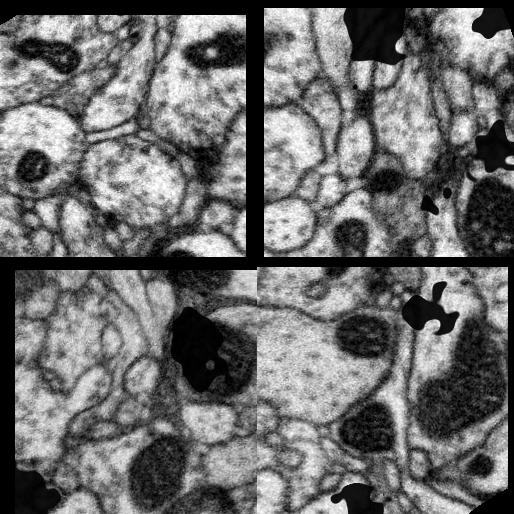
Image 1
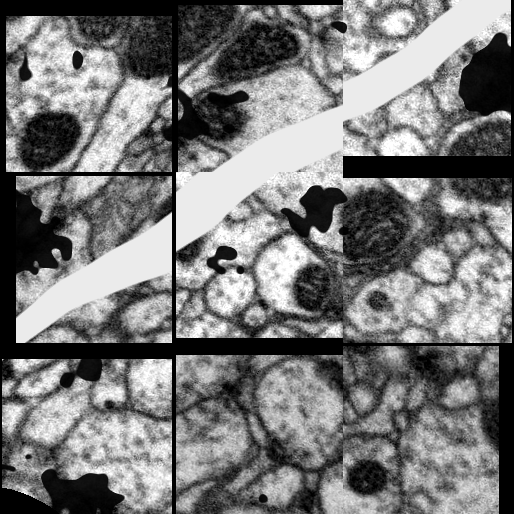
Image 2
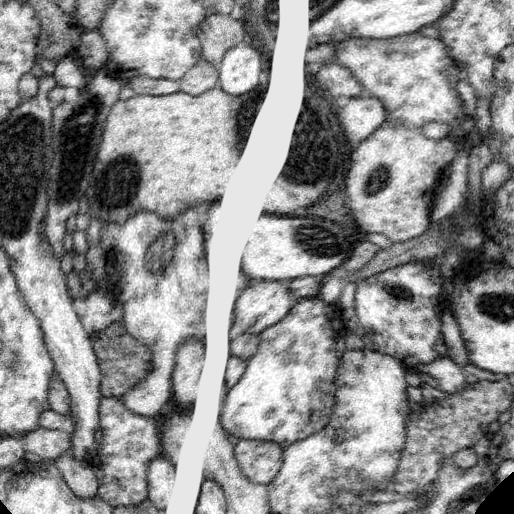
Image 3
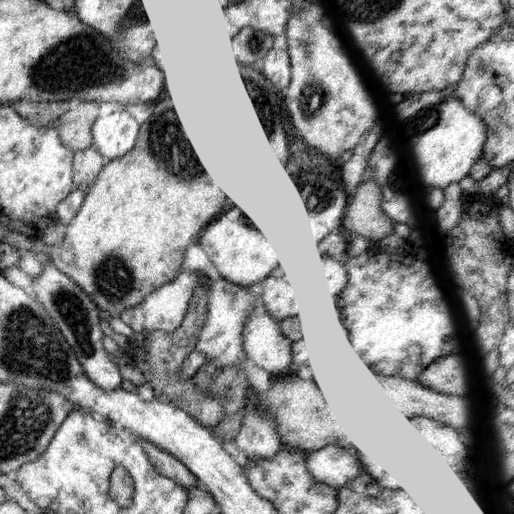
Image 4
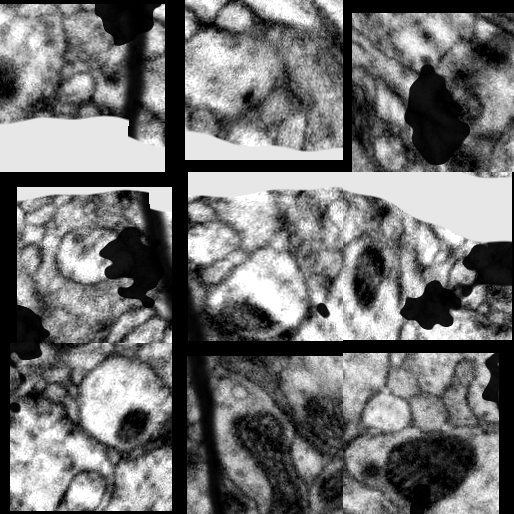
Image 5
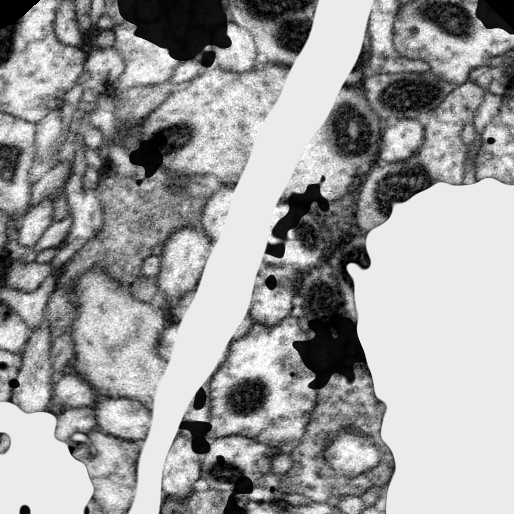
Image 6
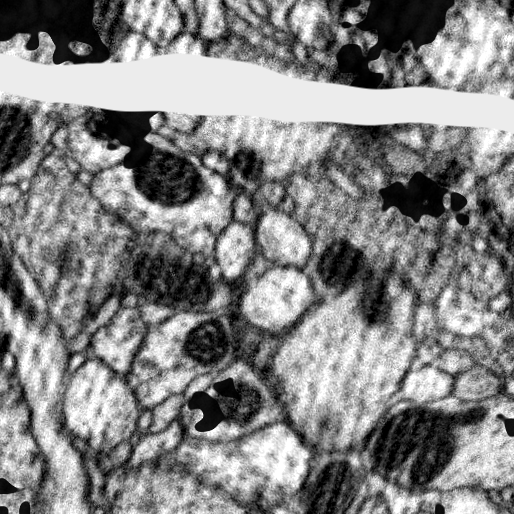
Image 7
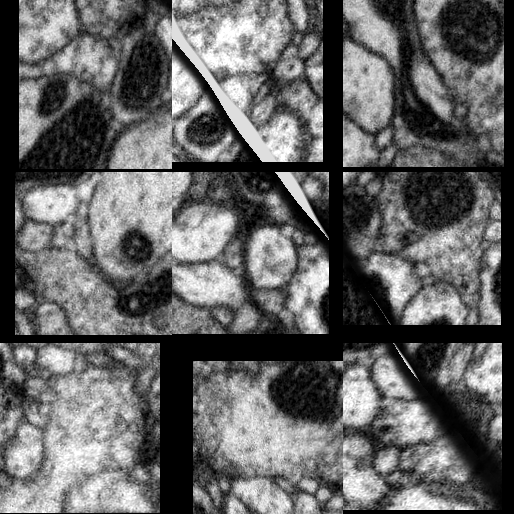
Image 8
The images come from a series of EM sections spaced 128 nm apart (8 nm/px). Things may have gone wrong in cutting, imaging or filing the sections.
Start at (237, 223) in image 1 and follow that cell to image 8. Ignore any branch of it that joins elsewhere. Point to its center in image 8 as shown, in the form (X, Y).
(269, 258)

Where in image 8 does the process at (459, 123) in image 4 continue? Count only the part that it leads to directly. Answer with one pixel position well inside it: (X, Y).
(362, 84)

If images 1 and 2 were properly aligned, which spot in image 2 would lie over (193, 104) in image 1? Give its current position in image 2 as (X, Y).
(199, 435)

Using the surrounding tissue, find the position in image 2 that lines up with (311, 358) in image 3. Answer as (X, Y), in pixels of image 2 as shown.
(204, 375)

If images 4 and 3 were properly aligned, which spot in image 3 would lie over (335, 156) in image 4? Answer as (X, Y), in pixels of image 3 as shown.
(362, 229)

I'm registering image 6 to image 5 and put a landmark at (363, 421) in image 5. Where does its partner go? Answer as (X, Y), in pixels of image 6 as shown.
(261, 69)

